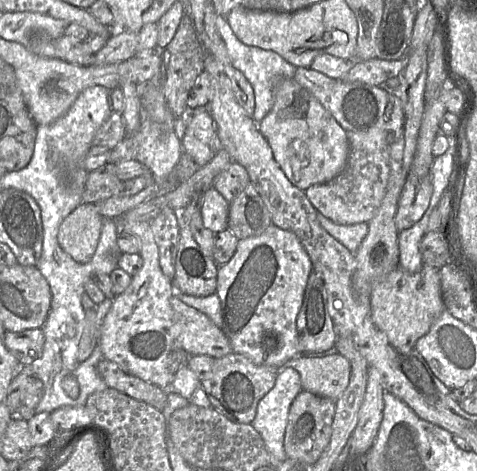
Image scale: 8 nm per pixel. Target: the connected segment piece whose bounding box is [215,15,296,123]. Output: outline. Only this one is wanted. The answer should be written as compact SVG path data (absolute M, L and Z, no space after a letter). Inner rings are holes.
M217 15L215 23L219 35L226 46L232 65L245 76L253 88L255 107L252 119L258 123L270 112L274 104L276 81L281 78L293 78L296 67L274 51L242 43L233 33L225 17Z

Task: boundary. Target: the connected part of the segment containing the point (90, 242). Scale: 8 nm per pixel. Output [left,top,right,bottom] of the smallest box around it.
[59,203,103,262]

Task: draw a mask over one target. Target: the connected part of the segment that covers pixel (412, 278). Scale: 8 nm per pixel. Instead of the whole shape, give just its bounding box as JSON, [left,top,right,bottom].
[370,263,445,348]

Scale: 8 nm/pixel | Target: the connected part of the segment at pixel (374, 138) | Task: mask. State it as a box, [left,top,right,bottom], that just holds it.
[304,131,390,224]

